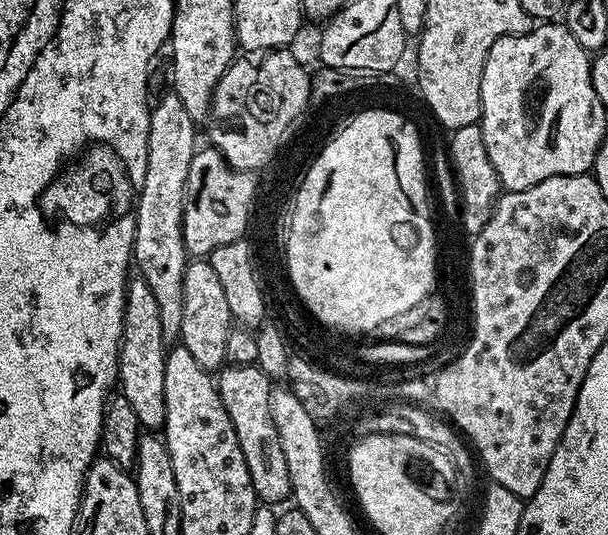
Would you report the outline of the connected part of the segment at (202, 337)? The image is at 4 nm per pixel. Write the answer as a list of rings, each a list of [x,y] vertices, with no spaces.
[[[191,260],[184,271],[184,319],[182,320],[180,344],[191,352],[196,363],[200,363],[200,367],[218,371],[227,364],[225,352],[231,328],[232,318],[228,307],[228,298],[224,296],[224,286],[220,284],[220,278],[217,277],[216,271],[212,271],[209,260]]]

